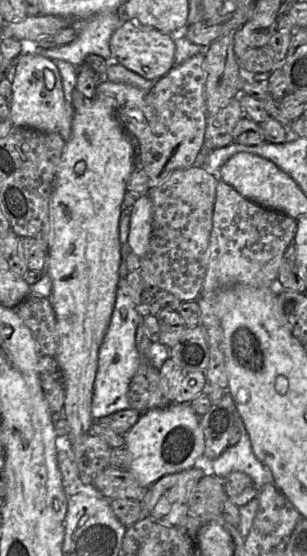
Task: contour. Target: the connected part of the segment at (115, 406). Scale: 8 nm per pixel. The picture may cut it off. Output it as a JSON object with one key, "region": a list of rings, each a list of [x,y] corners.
{"region":[[[132,208],[122,209],[119,220],[119,239],[121,243],[119,283],[110,322],[98,352],[98,369],[94,382],[91,406],[91,416],[94,421],[130,408],[128,398],[129,385],[142,361],[136,347],[136,330],[144,318],[136,310],[137,305],[134,304],[129,295],[126,280],[126,276],[129,273],[126,267],[126,260],[131,252],[128,244],[131,211]]]}

